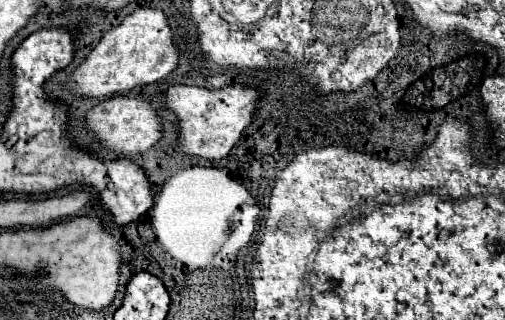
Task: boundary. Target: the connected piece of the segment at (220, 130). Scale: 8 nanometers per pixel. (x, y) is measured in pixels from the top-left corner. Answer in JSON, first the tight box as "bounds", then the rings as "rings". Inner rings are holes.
{"bounds":[166,85,262,159],"rings":[[[172,85],[166,93],[166,105],[180,121],[182,151],[204,159],[222,159],[238,143],[242,131],[252,123],[262,93],[250,85],[228,85],[222,89],[202,89],[188,85]]]}

